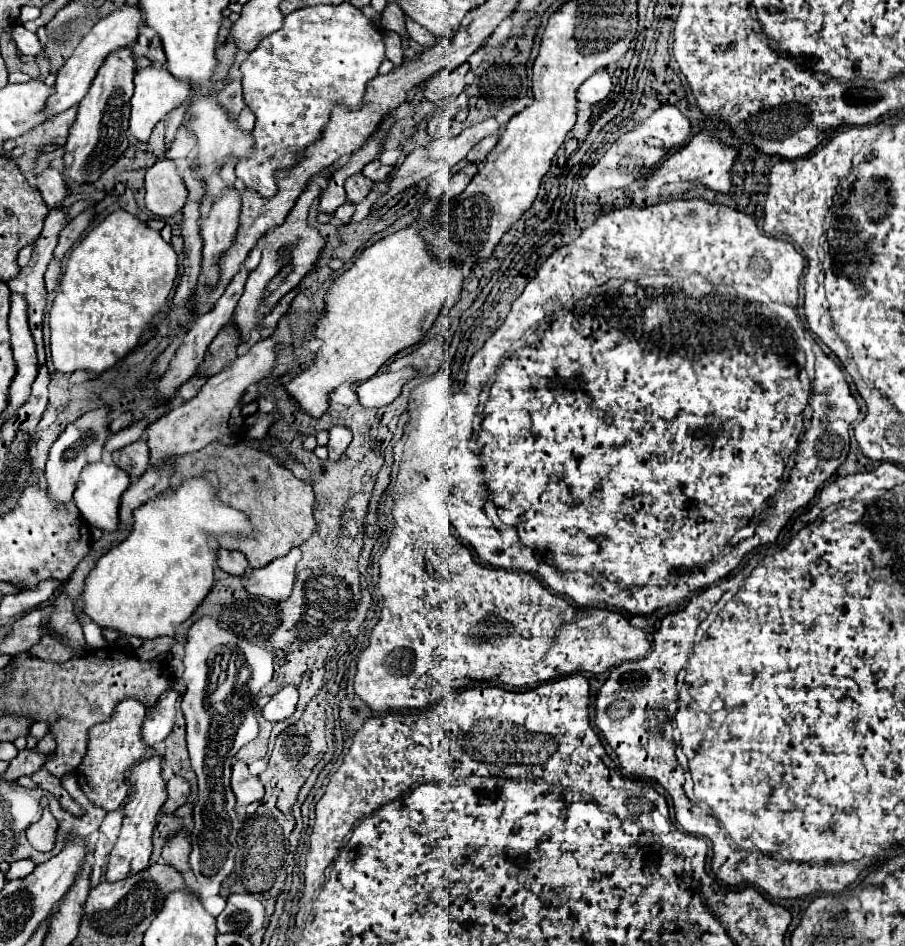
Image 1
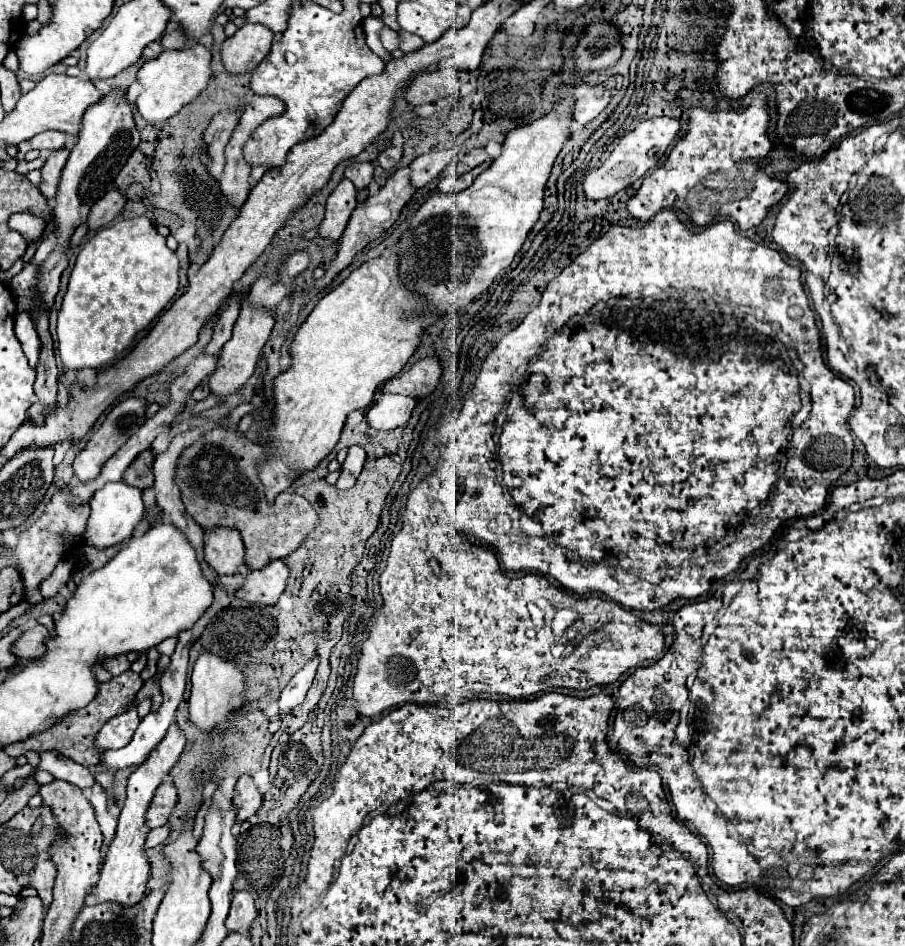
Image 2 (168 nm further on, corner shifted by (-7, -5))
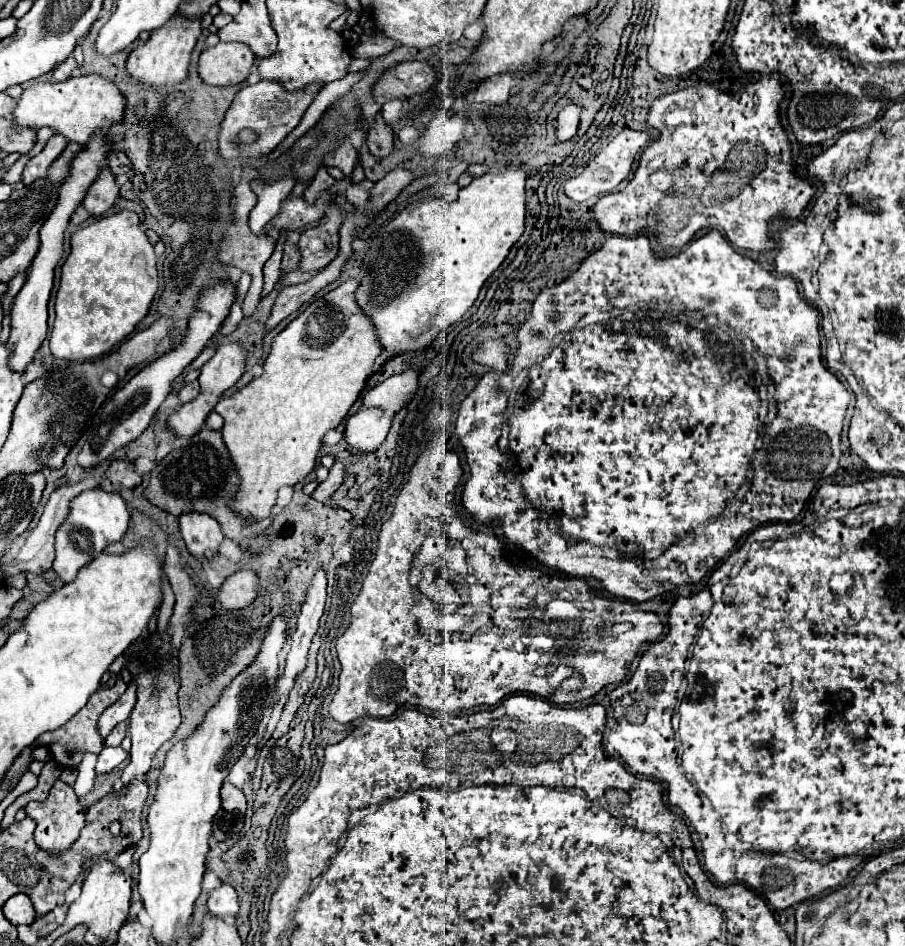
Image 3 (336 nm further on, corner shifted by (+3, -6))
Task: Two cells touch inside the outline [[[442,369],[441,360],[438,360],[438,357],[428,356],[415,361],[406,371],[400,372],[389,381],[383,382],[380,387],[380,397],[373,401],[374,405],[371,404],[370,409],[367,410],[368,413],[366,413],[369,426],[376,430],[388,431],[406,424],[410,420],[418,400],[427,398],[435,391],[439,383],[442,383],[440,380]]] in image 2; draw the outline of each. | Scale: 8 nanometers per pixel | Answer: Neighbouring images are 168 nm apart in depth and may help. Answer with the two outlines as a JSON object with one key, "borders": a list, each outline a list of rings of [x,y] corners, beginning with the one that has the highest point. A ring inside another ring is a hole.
{"borders":[[[[424,357],[415,361],[406,371],[383,382],[380,392],[410,395],[417,400],[427,398],[442,383],[442,369],[438,357]]],[[[380,392],[378,400],[373,401],[367,410],[366,418],[370,427],[376,430],[388,431],[406,424],[418,400],[410,395]]]]}

